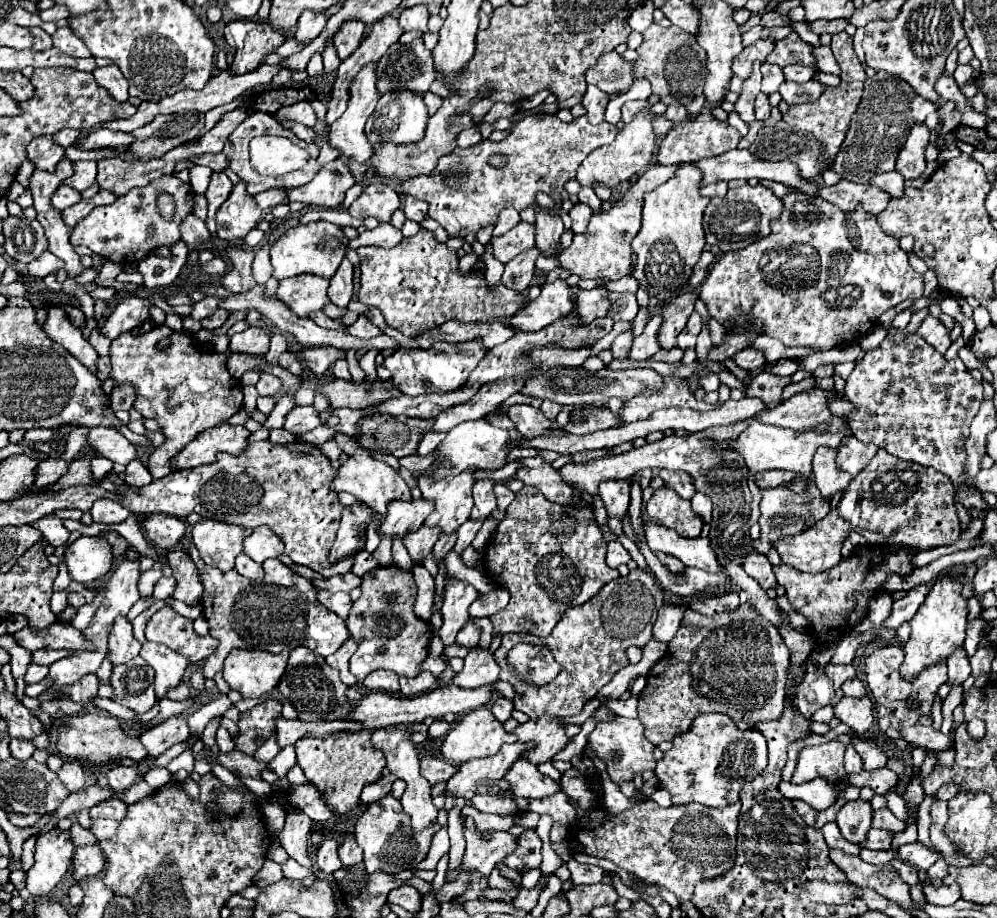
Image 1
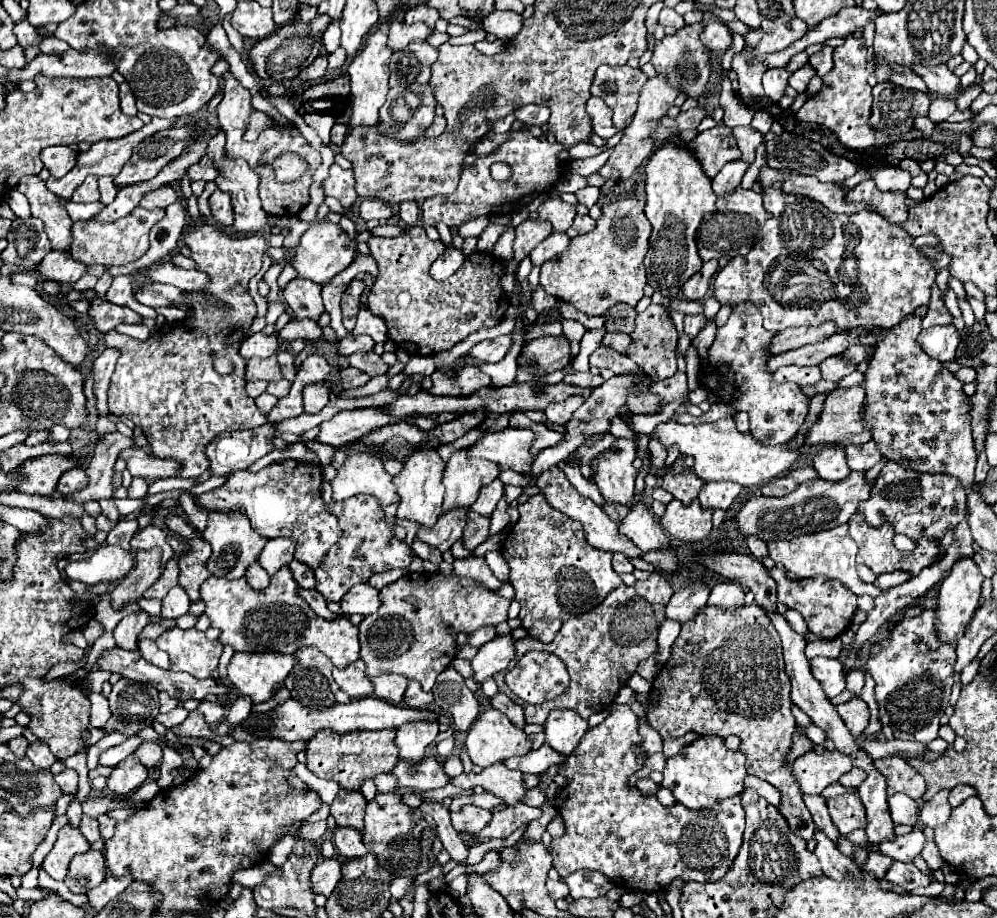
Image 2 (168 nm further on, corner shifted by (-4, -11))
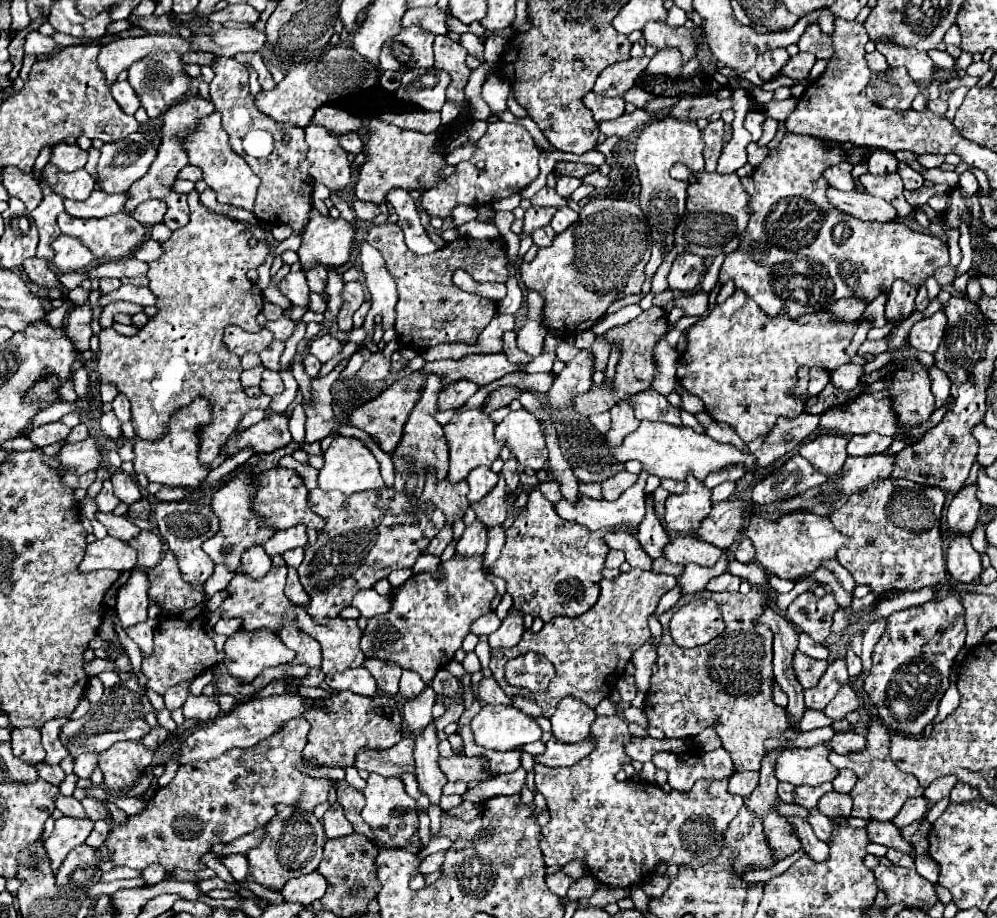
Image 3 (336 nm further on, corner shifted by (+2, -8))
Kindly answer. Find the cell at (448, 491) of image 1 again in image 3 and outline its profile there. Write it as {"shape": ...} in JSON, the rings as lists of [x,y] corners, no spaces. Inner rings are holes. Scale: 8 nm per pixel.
{"shape":[[[481,408],[467,410],[467,412],[455,414],[451,418],[451,422],[445,426],[445,438],[447,438],[447,446],[449,446],[449,474],[447,474],[447,480],[451,484],[463,482],[473,468],[491,466],[499,458],[501,446],[497,444],[497,440],[493,436],[493,428],[495,428],[495,422],[489,416],[481,414]]]}

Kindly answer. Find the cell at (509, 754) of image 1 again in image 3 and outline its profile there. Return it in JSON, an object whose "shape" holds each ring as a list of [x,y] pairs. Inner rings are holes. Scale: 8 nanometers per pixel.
{"shape":[[[549,740],[543,754],[533,756],[537,764],[545,766],[573,766],[581,758],[585,758],[593,750],[593,744],[589,740],[583,740],[581,744],[557,744],[557,740]]]}

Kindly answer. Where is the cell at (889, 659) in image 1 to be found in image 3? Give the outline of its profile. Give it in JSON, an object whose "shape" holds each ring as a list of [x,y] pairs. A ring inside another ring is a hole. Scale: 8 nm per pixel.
{"shape":[[[945,594],[937,602],[925,602],[901,612],[895,612],[887,618],[887,630],[873,648],[873,668],[865,678],[863,688],[869,694],[871,702],[879,710],[879,720],[893,732],[903,736],[919,738],[927,724],[937,716],[937,704],[949,688],[949,672],[957,652],[965,644],[965,608],[957,596]]]}

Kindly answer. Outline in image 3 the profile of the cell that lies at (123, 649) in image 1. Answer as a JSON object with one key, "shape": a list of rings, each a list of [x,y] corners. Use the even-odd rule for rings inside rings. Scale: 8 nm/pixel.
{"shape":[[[133,568],[127,584],[119,588],[115,604],[123,630],[147,620],[147,608],[149,608],[147,590],[149,590],[147,574],[141,572],[139,568]]]}

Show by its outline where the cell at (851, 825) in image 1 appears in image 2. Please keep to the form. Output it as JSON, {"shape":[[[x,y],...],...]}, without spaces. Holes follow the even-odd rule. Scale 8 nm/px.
{"shape":[[[843,793],[839,797],[827,799],[827,807],[841,835],[865,827],[865,807],[857,793]]]}

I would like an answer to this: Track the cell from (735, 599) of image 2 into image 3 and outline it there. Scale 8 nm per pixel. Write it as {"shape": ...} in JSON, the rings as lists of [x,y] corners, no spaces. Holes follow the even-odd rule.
{"shape":[[[725,572],[725,574],[717,576],[717,578],[713,578],[713,580],[707,584],[707,590],[709,590],[709,592],[739,592],[739,582],[741,582],[741,580],[739,580],[737,576]]]}

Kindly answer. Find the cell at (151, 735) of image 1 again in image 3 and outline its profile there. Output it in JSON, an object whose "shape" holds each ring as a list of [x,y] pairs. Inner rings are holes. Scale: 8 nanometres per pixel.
{"shape":[[[189,696],[183,704],[183,716],[187,720],[199,720],[201,724],[207,724],[209,720],[215,720],[219,714],[217,698],[211,696]]]}

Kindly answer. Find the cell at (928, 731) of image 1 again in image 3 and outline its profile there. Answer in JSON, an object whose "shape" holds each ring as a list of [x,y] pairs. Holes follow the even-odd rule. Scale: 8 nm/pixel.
{"shape":[[[849,730],[849,732],[839,732],[839,734],[835,734],[835,736],[829,740],[829,744],[833,746],[833,750],[835,750],[837,754],[851,754],[851,752],[861,752],[861,750],[865,750],[865,748],[867,748],[867,738],[855,734],[853,730]]]}

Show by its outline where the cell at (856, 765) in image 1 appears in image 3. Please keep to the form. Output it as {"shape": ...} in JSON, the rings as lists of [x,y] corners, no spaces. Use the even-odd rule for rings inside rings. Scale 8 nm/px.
{"shape":[[[839,770],[839,776],[833,780],[833,790],[835,790],[835,792],[845,792],[845,794],[849,794],[851,788],[855,786],[855,782],[857,782],[855,772]]]}

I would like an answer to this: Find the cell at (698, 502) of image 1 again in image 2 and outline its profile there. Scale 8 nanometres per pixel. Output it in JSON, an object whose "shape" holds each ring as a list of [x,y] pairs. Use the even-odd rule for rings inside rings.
{"shape":[[[719,481],[719,483],[705,483],[703,491],[699,491],[699,501],[703,507],[711,509],[729,509],[735,497],[739,495],[739,483]]]}

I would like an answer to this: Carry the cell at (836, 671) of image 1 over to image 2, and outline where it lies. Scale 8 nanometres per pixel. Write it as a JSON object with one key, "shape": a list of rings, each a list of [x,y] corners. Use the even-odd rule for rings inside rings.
{"shape":[[[815,657],[809,661],[813,677],[821,683],[827,699],[833,699],[845,689],[845,675],[843,675],[843,665],[837,659],[827,659],[827,657]]]}

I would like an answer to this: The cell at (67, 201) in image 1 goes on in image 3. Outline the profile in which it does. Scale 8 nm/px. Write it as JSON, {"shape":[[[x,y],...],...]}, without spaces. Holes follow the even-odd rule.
{"shape":[[[93,190],[83,202],[65,200],[65,212],[75,218],[103,218],[123,210],[125,194],[107,194],[103,190]]]}

